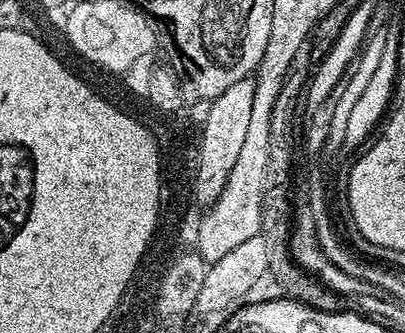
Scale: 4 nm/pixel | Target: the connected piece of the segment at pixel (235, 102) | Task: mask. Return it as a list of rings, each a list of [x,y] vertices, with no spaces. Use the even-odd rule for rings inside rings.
[[[242,78],[237,84],[221,92],[221,96],[210,99],[207,119],[203,122],[203,132],[198,139],[199,171],[195,174],[195,198],[201,205],[210,207],[221,196],[225,184],[229,180],[229,172],[233,172],[233,164],[237,164],[237,156],[245,145],[245,131],[249,129],[249,115],[253,112],[255,84],[251,78]]]

